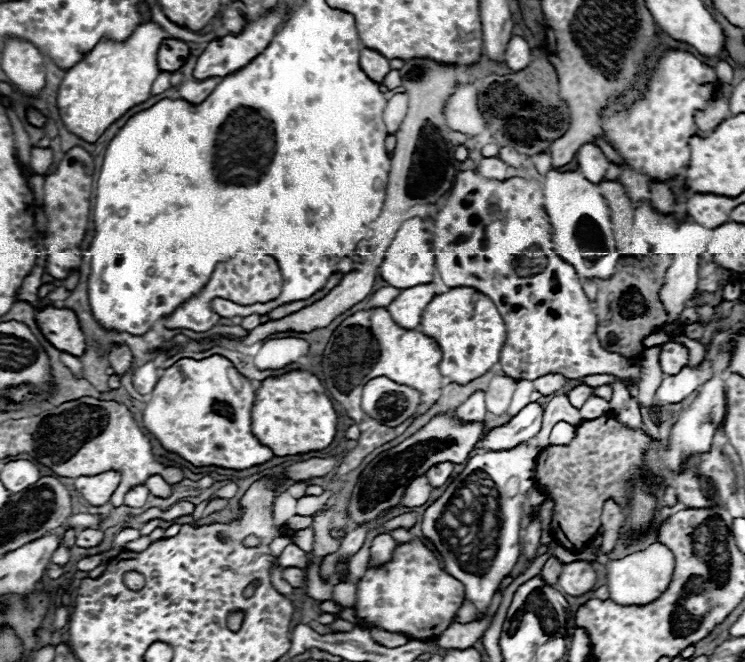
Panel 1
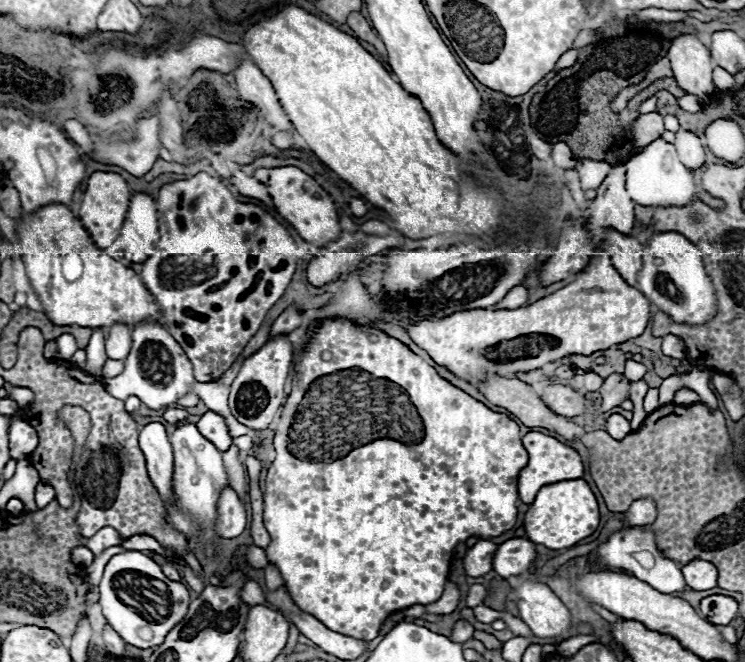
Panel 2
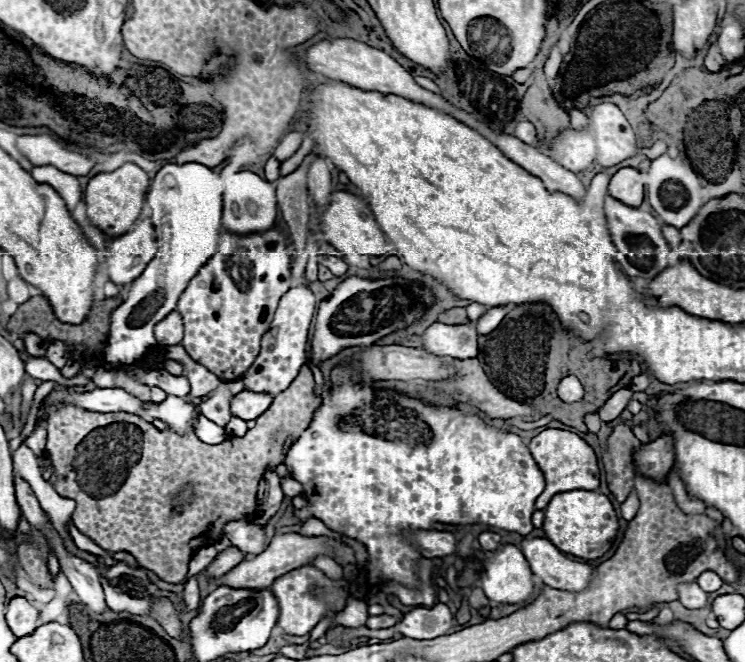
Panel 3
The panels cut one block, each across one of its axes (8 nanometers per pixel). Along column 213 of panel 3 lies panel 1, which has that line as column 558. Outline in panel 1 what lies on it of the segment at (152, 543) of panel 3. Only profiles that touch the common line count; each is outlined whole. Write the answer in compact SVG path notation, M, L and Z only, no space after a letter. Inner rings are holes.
M606 414L594 420L582 420L576 426L576 436L566 446L548 446L542 452L536 484L544 486L554 502L554 522L568 538L568 550L582 550L596 538L606 500L614 500L621 508L629 501L626 484L637 476L652 478L647 473L644 454L650 448L650 437L638 428L620 424L614 416Z

